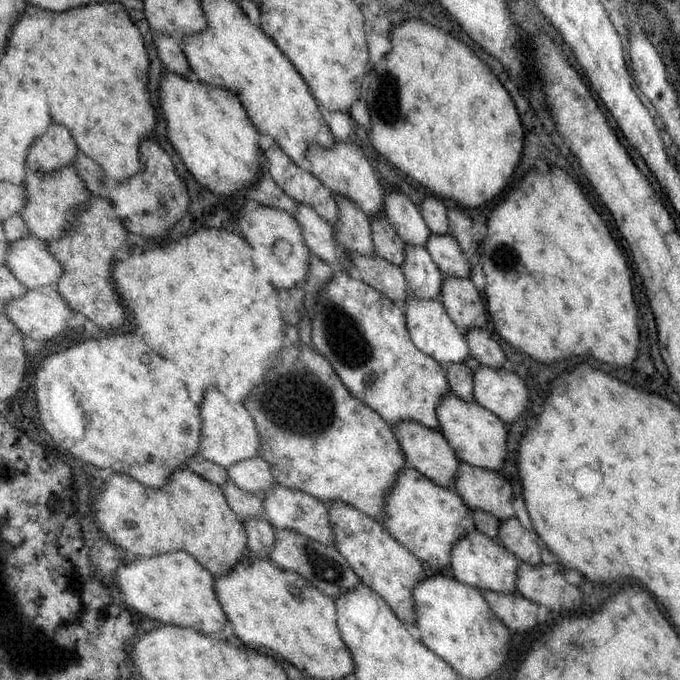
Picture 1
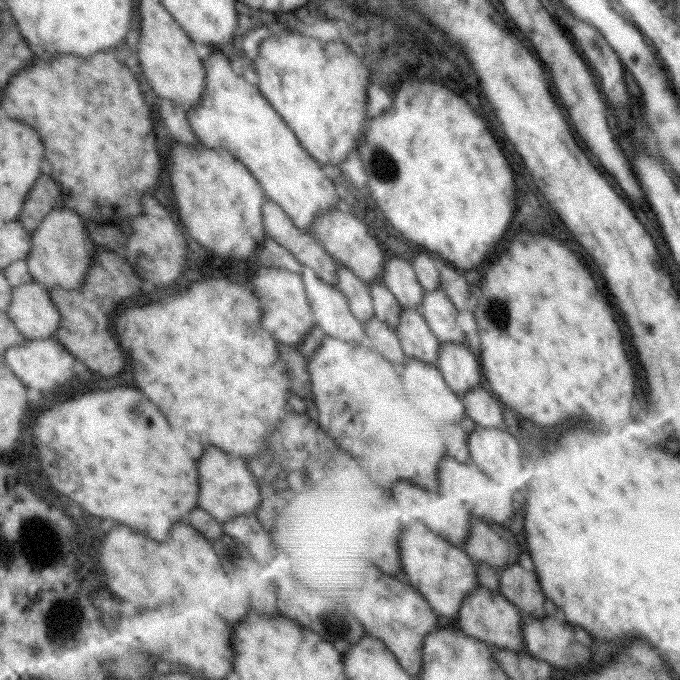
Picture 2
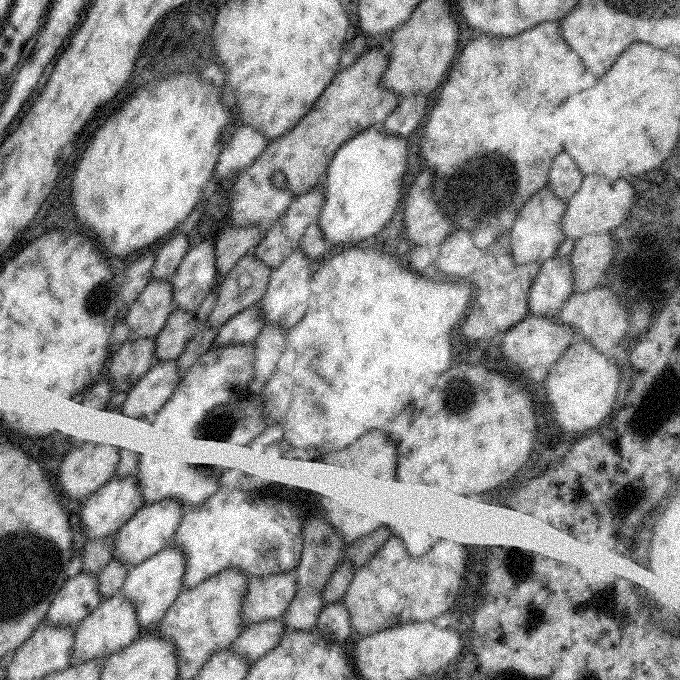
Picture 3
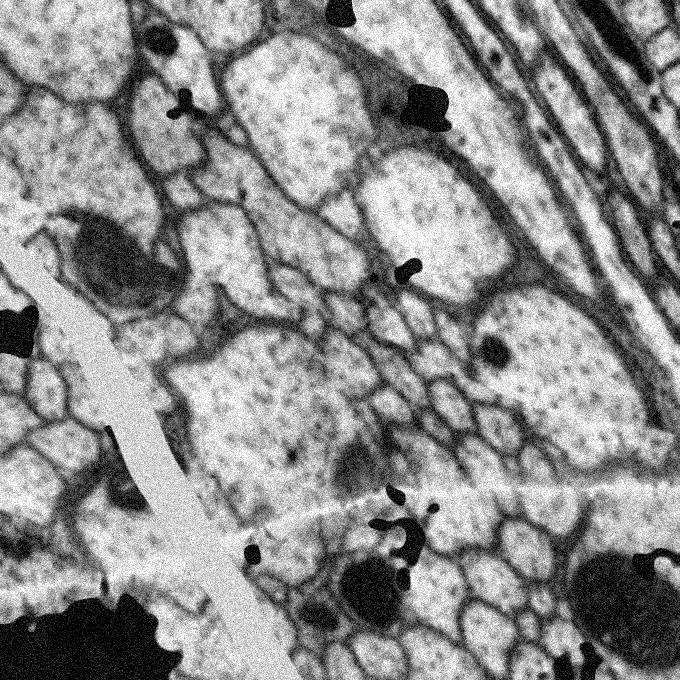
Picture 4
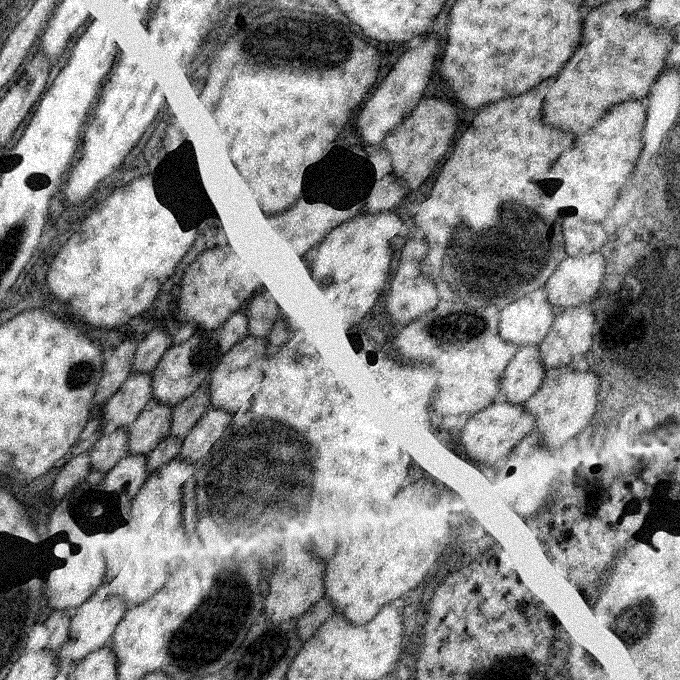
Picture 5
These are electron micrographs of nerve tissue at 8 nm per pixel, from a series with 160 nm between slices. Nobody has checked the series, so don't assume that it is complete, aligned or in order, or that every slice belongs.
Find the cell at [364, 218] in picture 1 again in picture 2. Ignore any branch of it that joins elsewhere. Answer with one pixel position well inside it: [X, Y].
[356, 292]

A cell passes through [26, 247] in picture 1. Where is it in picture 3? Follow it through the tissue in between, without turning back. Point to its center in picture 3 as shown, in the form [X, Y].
[552, 284]

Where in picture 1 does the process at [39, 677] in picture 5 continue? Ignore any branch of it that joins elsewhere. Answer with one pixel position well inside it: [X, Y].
[524, 544]

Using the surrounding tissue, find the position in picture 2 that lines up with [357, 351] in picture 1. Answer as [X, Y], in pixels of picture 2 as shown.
[339, 392]

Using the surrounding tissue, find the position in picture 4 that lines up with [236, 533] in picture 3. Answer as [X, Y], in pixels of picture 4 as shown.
[389, 569]

